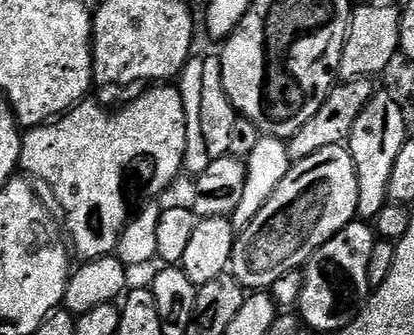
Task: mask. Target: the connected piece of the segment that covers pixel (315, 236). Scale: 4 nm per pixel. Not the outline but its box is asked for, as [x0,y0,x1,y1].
[230,144,358,291]

